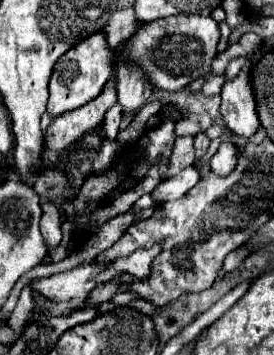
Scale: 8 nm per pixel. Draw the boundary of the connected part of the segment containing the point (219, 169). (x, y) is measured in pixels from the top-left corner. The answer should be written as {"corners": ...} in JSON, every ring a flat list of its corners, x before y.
{"corners":[[221,144,219,150,209,160,211,172,217,176,227,176,237,164,237,148,233,144]]}

